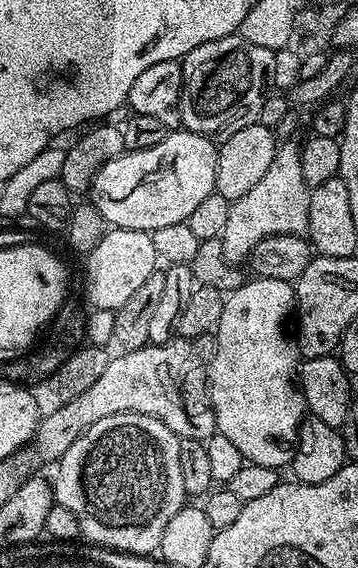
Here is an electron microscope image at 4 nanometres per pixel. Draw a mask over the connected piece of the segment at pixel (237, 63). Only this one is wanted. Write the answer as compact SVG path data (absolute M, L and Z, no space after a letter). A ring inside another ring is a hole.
M237 34L207 42L188 52L181 66L181 122L184 131L220 142L243 126L258 123L273 67L271 49L252 45Z

